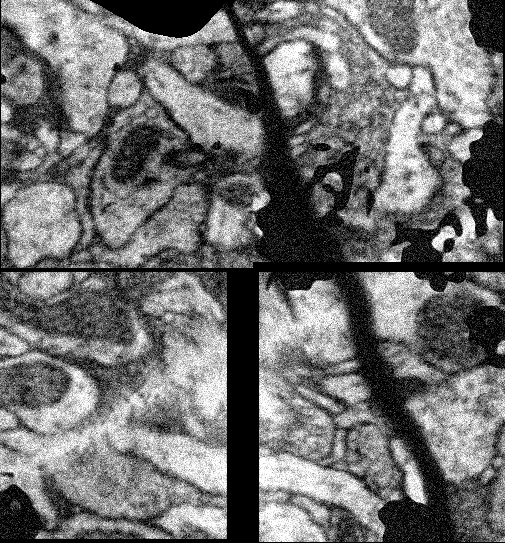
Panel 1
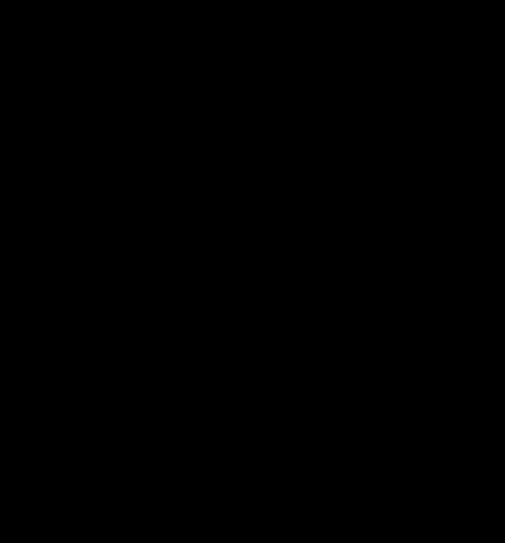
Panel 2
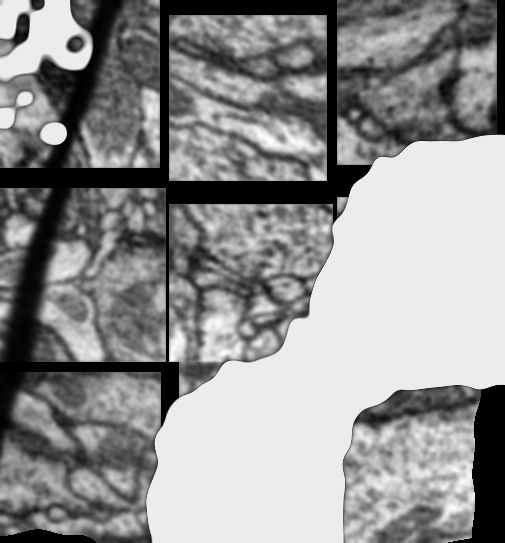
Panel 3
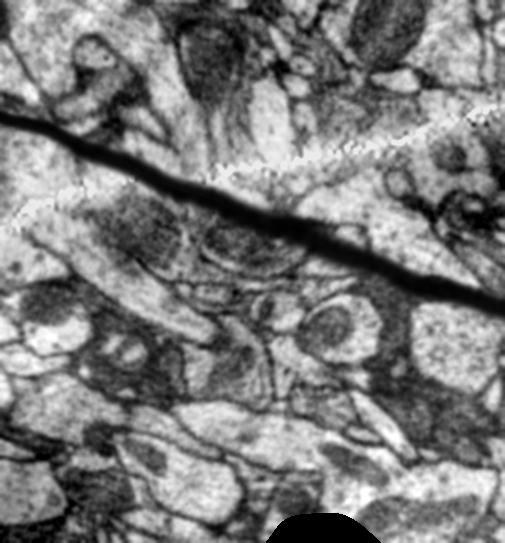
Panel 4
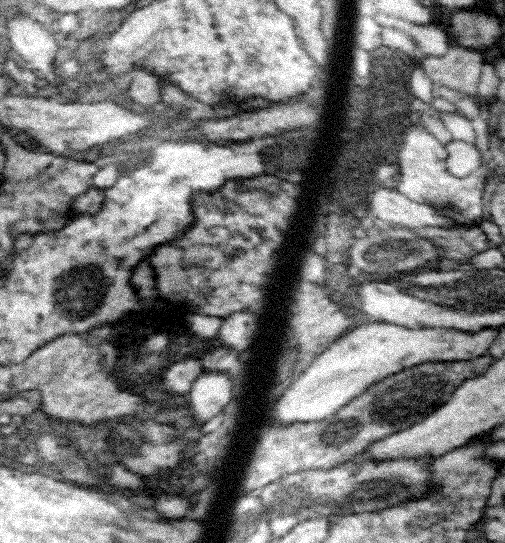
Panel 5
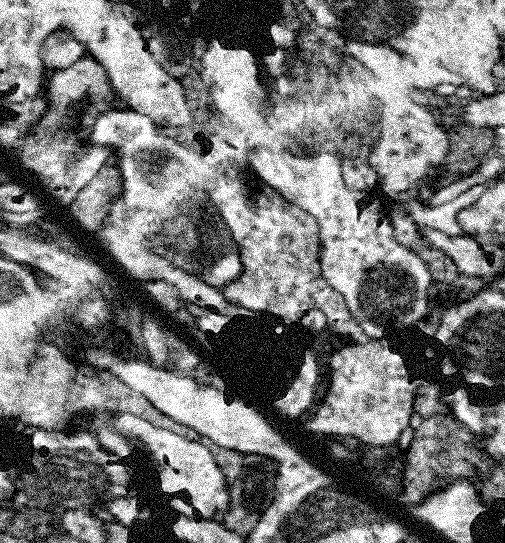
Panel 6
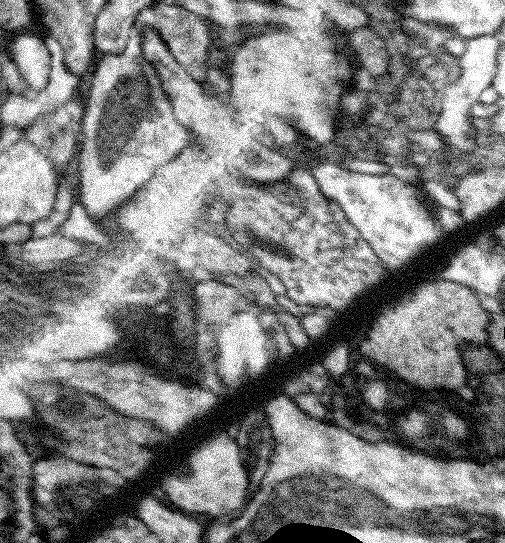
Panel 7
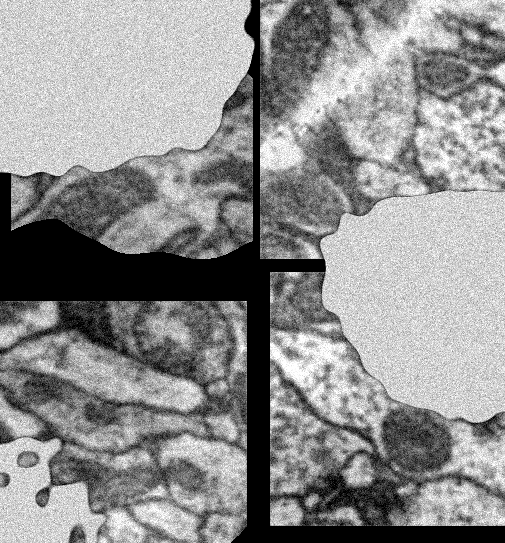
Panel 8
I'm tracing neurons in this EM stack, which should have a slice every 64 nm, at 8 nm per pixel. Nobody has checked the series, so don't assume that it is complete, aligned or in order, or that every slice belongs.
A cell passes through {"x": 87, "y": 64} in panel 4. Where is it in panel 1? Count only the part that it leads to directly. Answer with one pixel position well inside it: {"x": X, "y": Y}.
{"x": 125, "y": 88}

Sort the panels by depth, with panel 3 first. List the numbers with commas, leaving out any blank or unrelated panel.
3, 5, 8, 7, 1, 6, 4

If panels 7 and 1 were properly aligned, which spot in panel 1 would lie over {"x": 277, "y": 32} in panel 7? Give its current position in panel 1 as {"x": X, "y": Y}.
{"x": 278, "y": 40}

